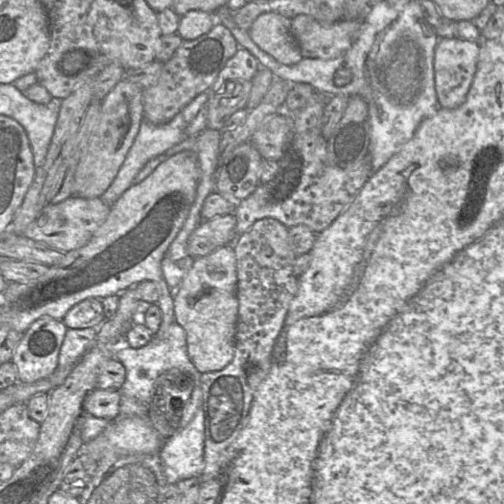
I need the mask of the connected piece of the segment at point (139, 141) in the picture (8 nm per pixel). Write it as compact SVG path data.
M182 111L162 125L142 120L123 164L101 199L111 207L133 185L133 180L148 161L164 154L186 138Z

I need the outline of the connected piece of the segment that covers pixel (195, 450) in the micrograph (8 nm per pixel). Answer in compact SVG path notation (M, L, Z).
M201 407L185 428L164 440L159 455L167 483L200 477L204 470L204 415Z

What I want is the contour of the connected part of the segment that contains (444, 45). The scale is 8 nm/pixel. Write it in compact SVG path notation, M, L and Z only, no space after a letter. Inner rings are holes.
M439 38L434 53L434 72L440 108L455 109L465 101L477 69L481 43Z

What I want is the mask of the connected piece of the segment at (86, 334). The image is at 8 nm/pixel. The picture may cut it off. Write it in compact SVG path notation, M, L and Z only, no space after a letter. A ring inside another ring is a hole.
M68 328L62 342L57 368L72 367L92 346L96 339L97 328Z

